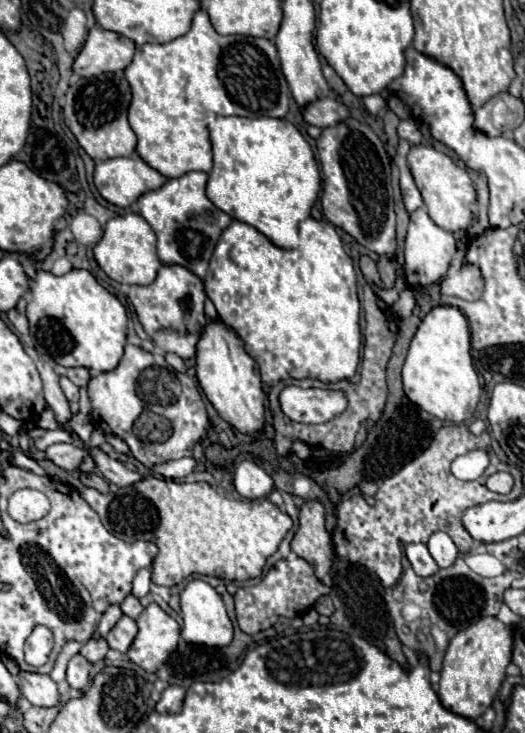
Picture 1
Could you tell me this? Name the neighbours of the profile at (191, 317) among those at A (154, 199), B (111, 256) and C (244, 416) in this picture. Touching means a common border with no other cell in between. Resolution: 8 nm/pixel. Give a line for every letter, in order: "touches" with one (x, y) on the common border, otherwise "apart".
A: touches (186, 267)
B: touches (149, 283)
C: touches (198, 340)

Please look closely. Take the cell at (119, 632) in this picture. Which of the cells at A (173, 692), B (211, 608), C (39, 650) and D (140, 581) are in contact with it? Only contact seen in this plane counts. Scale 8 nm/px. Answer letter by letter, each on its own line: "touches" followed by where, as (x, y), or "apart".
A: apart
B: apart
C: apart
D: apart

